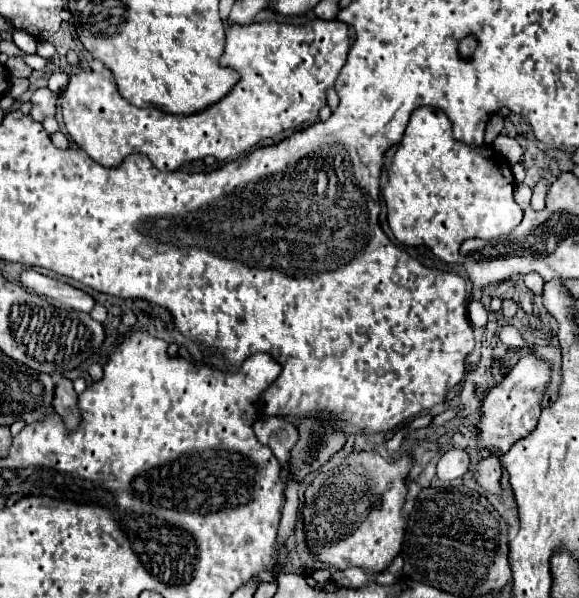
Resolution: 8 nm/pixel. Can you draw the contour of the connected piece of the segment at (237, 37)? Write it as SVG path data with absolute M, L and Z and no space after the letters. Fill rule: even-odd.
M317 19L307 25L277 21L261 21L243 27L233 25L227 31L221 65L235 69L239 73L239 81L221 101L209 105L207 109L193 115L173 115L157 107L139 109L121 97L113 81L113 73L105 69L103 73L79 71L69 79L69 85L61 97L61 115L69 137L103 167L117 167L125 159L125 155L131 153L147 155L159 171L177 171L183 163L203 159L207 155L227 161L243 155L263 139L269 139L287 129L295 129L303 123L315 123L319 119L319 111L327 105L327 91L335 85L335 79L347 61L347 53L349 31L347 25L339 19Z

